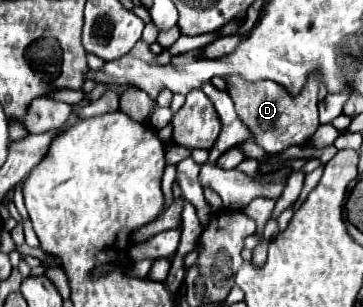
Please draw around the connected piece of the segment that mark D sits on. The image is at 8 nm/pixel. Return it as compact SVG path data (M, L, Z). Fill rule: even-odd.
M229 76L227 80L227 92L235 102L237 116L251 128L255 142L265 148L265 152L283 152L289 146L299 146L311 140L319 126L319 114L317 114L317 92L319 84L311 76L311 84L303 88L299 96L287 96L279 84L271 82L259 82L251 84L243 80L241 76Z

